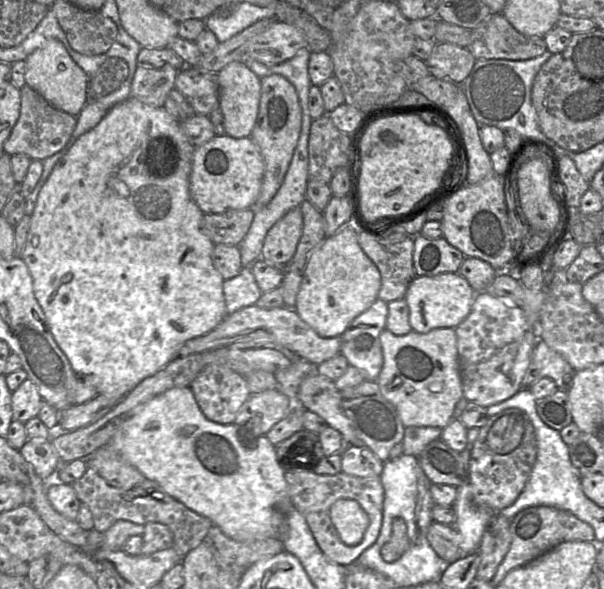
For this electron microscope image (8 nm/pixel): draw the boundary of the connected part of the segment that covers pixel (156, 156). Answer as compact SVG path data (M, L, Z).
M133 97L115 105L97 126L81 135L53 167L38 194L25 248L21 254L32 277L34 295L57 345L68 358L74 372L88 376L97 393L112 400L121 400L143 379L179 357L179 351L186 341L211 332L228 314L223 292L224 278L213 262L215 244L203 229L204 213L189 191L193 155L197 147L190 143L181 123L164 106L153 107Z

